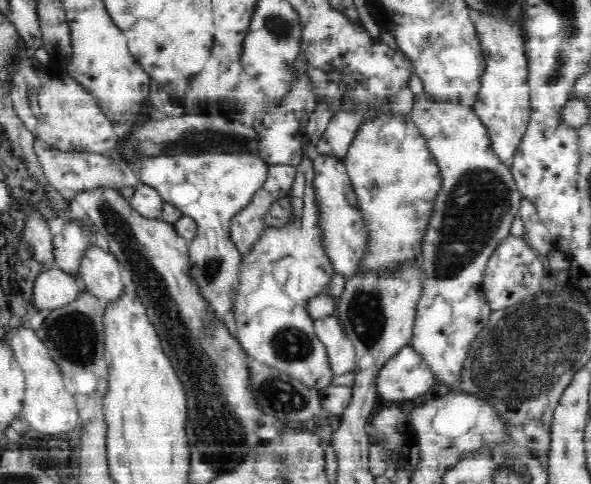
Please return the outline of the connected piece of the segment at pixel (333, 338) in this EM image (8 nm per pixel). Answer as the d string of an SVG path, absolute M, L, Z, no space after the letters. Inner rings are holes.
M335 314L313 321L314 333L326 348L332 362L333 376L342 376L356 368L355 346L345 335L341 322Z

